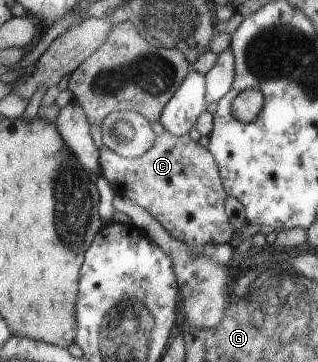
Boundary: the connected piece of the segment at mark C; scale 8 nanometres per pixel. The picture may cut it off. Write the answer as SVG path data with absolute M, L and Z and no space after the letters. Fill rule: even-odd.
M164 131L153 145L135 159L121 157L102 145L99 148L101 176L108 180L116 195L133 200L147 210L175 239L188 245L229 244L232 226L224 212L228 192L216 158L208 148L190 139Z

